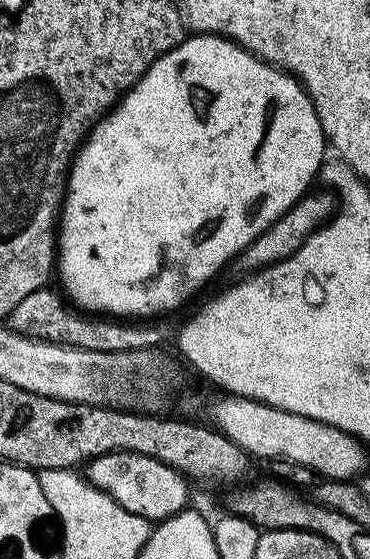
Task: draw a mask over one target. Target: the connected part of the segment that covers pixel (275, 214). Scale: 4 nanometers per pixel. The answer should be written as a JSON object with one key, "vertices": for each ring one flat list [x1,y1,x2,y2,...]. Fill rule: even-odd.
{"vertices":[[193,33,182,39,178,47,172,47,166,55,161,55,149,68,145,76,132,87,125,95,117,100,116,107,109,112,108,116,97,120,93,124,81,148,77,150,77,154,73,156,73,165,69,169,69,181,65,192,65,201,61,204,59,215,59,254,55,259,55,267,61,271,61,283,67,290,71,291,77,300,87,300,88,305,95,311,105,317,145,317,141,315,153,315,160,309,161,303,181,303,188,297,192,291,200,289,204,283,209,283,233,258,244,253,252,243,258,239,265,230,268,229,279,217,283,217,283,213,287,213,301,198,314,186,315,180,318,178,319,172,323,166,323,160,326,158,327,140,319,117,313,108,313,100,306,93,305,88,293,78,287,71,282,71,279,67,274,67,272,63,265,63,262,59,244,51,239,44,234,43,232,39,227,39,223,35,207,35,204,33]]}

